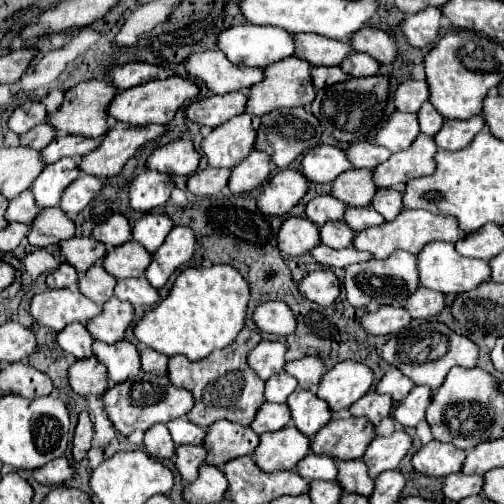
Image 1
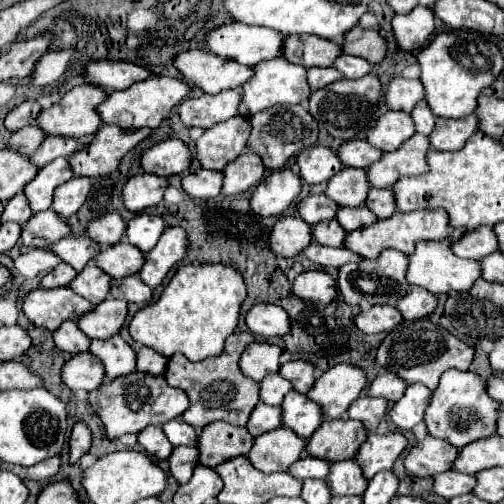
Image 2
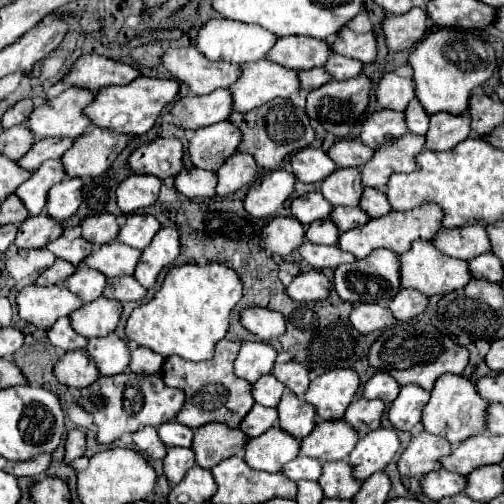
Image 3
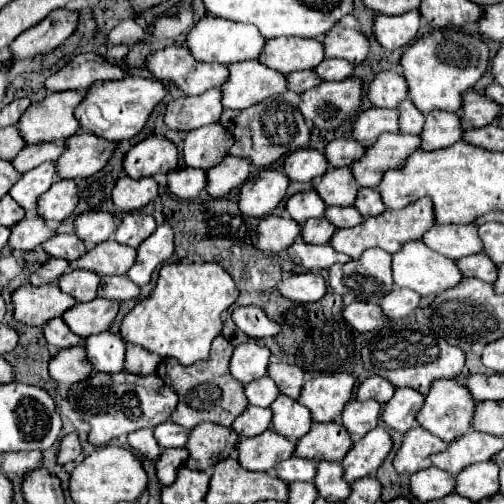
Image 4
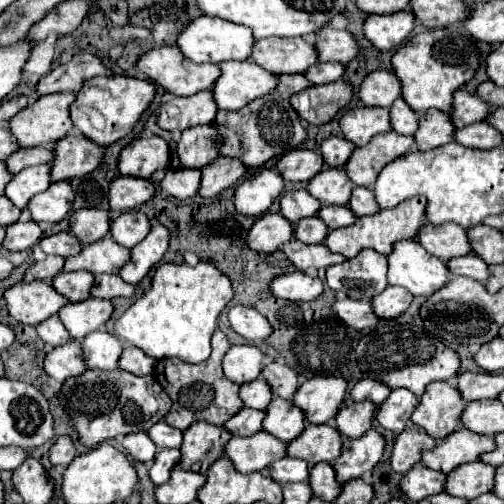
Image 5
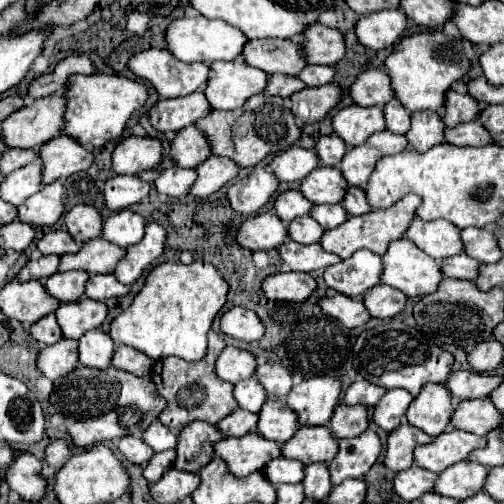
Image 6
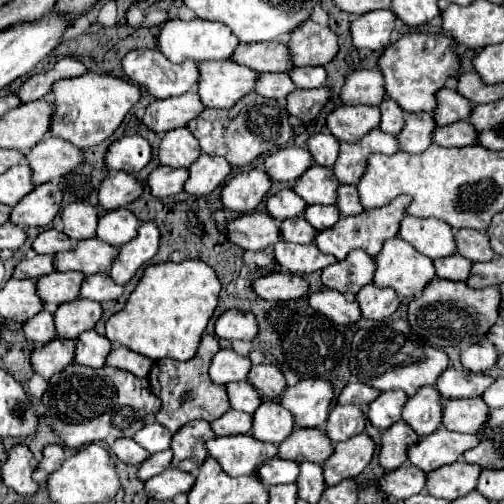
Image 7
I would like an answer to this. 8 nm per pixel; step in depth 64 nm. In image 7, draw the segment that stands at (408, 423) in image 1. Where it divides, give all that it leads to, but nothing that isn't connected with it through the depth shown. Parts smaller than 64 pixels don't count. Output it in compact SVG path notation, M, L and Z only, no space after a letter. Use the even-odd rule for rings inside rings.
M390 390L390 392L382 392L372 404L370 404L370 412L368 412L368 420L376 426L376 428L390 428L394 422L400 420L402 408L406 404L408 396L400 390Z

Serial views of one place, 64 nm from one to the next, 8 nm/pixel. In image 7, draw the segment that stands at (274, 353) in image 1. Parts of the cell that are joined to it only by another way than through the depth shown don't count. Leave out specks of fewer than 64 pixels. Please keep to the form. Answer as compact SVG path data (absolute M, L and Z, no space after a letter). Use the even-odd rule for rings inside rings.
M230 348L220 350L210 364L210 378L214 384L228 384L246 380L248 372L252 368L252 362L248 356L240 356ZM224 378L224 380L222 380Z

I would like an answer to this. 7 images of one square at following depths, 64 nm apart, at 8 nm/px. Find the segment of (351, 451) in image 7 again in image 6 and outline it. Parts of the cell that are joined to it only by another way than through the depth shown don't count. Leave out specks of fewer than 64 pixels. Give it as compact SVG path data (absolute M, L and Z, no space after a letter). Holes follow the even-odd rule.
M374 430L348 440L340 440L338 456L328 464L332 484L342 484L346 478L362 478L378 460L382 442Z

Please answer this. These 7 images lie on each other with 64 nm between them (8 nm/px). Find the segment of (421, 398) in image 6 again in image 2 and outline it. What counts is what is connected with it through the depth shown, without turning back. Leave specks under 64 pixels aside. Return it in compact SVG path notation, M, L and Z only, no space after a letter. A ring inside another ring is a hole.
M448 370L440 378L440 386L432 392L430 406L426 408L424 422L428 426L428 434L434 438L444 438L456 448L468 446L468 442L476 442L480 438L490 438L496 434L496 412L500 412L500 402L492 400L486 392L486 380L482 380L476 372Z

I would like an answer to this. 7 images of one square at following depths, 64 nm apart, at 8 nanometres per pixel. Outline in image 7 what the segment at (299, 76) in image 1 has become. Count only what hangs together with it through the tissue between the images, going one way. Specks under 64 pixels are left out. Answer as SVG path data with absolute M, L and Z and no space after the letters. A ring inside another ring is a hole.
M234 60L202 62L200 64L198 94L208 108L232 108L236 100L254 90L258 72Z

